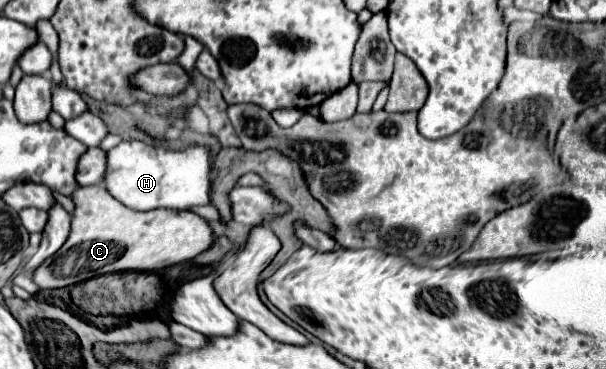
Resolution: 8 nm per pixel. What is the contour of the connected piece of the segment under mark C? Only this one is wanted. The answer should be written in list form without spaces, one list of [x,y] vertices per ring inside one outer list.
[[[98,184],[76,188],[70,194],[70,200],[74,202],[74,214],[64,246],[30,274],[40,288],[74,286],[94,276],[114,272],[162,270],[192,260],[214,240],[206,220],[198,214],[168,208],[136,212],[124,208],[124,204],[116,204],[116,200],[112,200]]]

